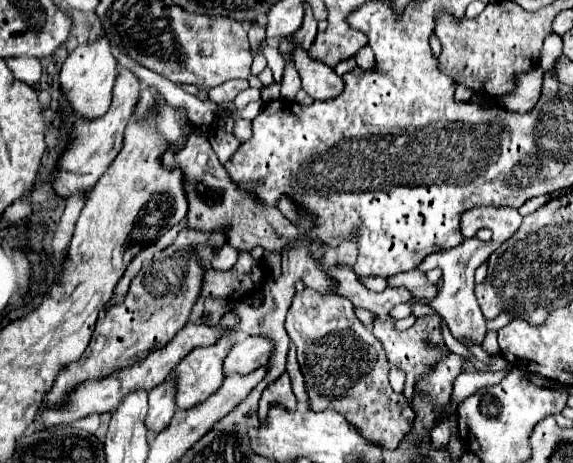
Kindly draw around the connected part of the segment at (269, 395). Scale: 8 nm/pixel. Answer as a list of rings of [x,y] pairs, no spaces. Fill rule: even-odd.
[[[287,372],[281,374],[275,382],[271,382],[271,384],[263,390],[261,400],[259,400],[259,416],[261,416],[261,420],[263,420],[263,416],[267,414],[267,408],[269,408],[271,404],[283,404],[283,408],[295,410],[297,400],[295,400],[295,394],[293,394],[293,390],[291,390],[291,380],[289,380]]]

